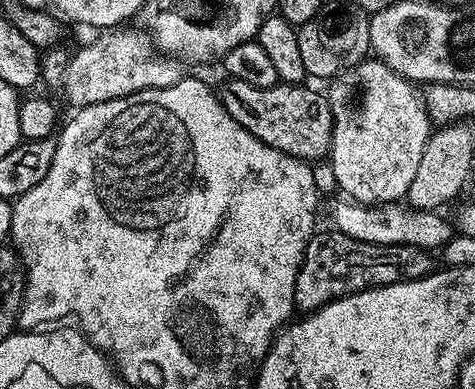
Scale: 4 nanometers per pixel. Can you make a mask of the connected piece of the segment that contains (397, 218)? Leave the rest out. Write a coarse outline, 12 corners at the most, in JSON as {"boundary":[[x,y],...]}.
{"boundary":[[341,200],[333,229],[385,246],[445,247],[441,213]]}

